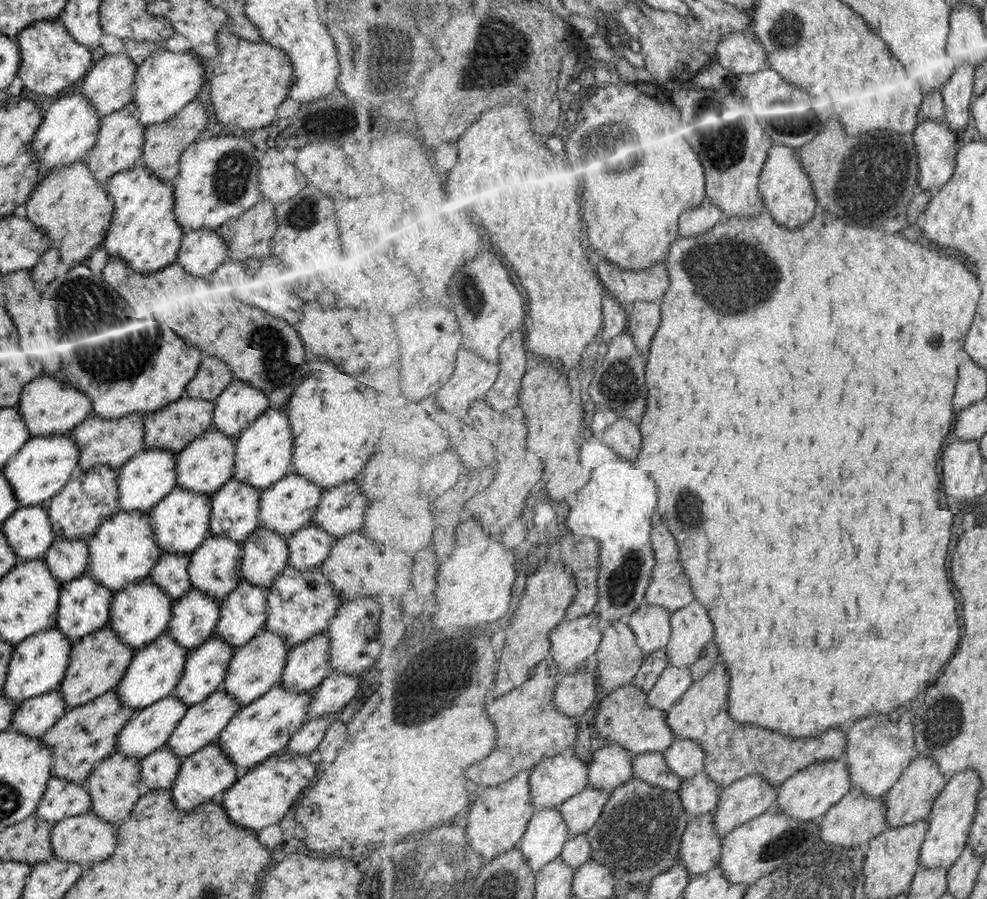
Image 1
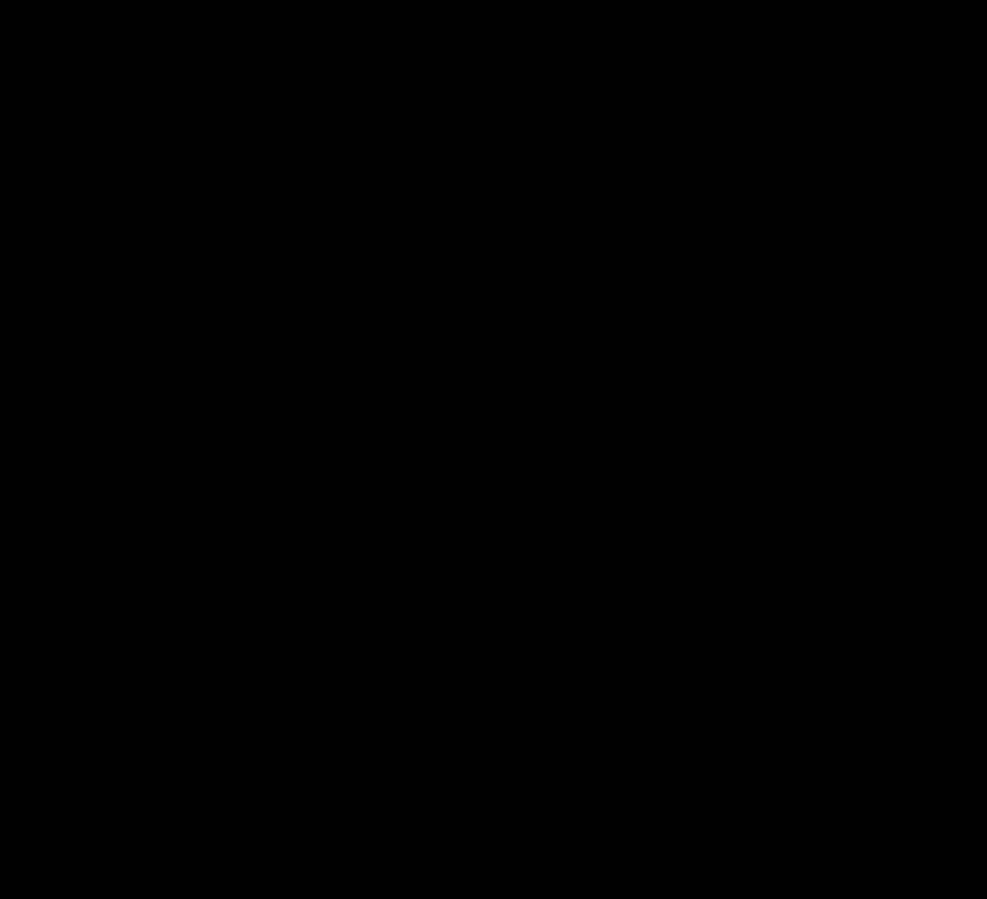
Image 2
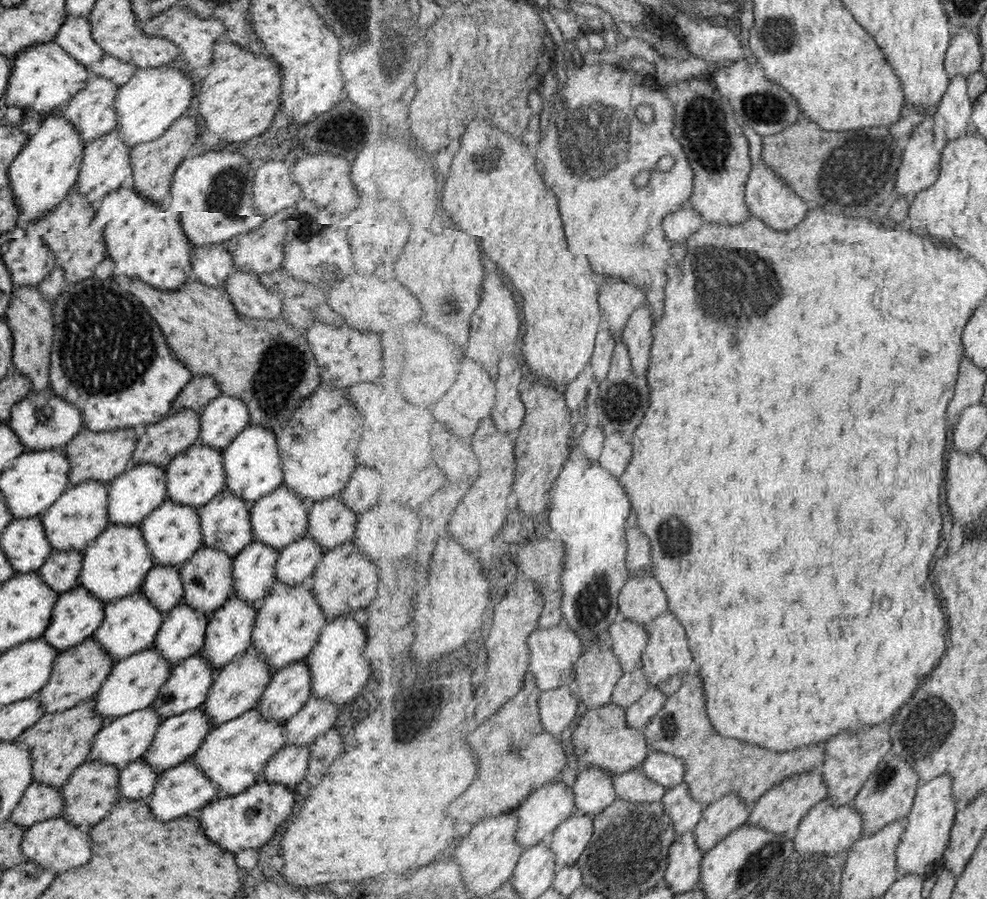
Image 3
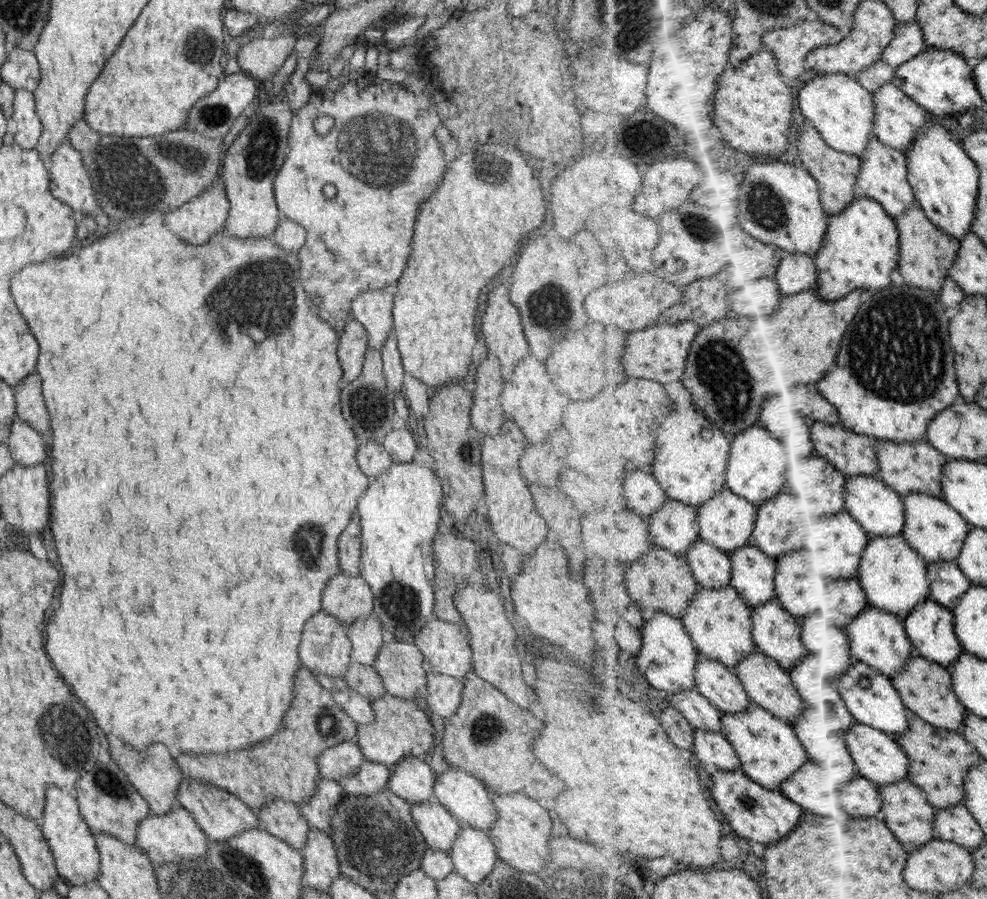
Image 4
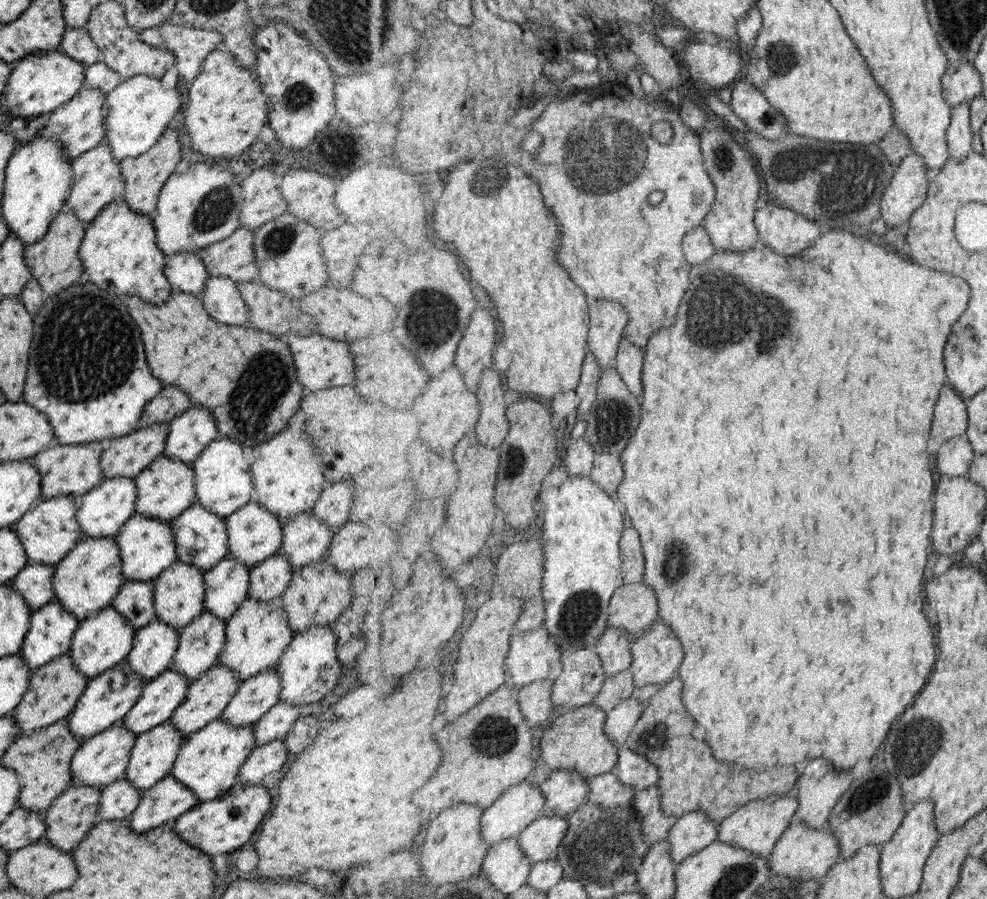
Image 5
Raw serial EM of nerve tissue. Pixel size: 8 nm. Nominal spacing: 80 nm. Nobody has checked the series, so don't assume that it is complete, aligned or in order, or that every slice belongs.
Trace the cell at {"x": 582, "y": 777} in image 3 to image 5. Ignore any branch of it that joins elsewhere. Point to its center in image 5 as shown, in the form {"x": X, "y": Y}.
{"x": 566, "y": 791}

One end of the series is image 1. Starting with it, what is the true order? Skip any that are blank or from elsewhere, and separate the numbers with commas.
1, 3, 4, 5

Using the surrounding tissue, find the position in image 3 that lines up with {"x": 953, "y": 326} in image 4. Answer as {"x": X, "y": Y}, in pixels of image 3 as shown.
{"x": 44, "y": 323}

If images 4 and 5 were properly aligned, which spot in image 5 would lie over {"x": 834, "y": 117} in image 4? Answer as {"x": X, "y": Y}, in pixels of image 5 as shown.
{"x": 153, "y": 112}

